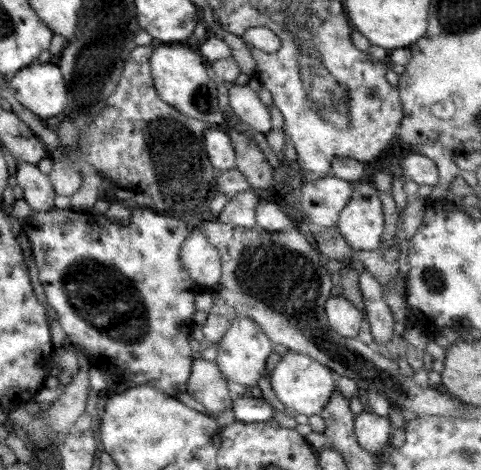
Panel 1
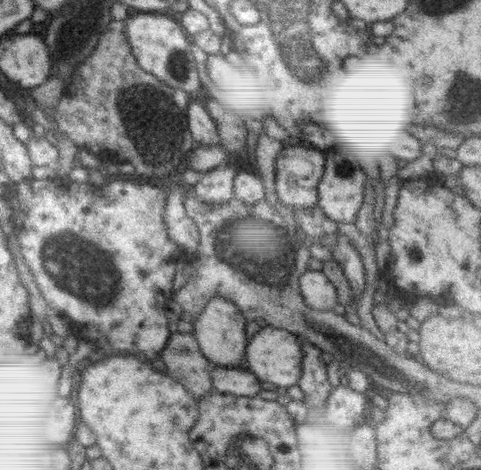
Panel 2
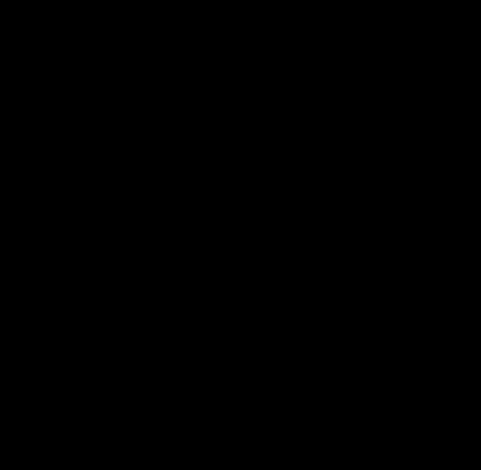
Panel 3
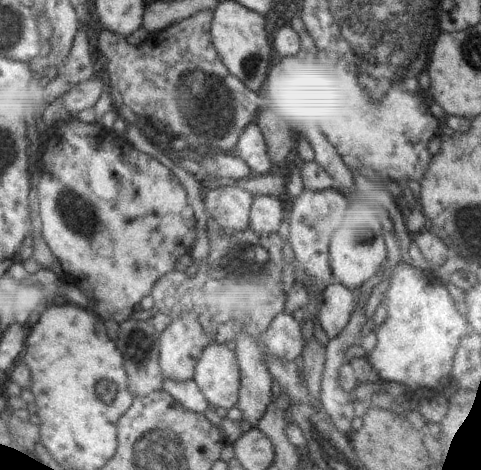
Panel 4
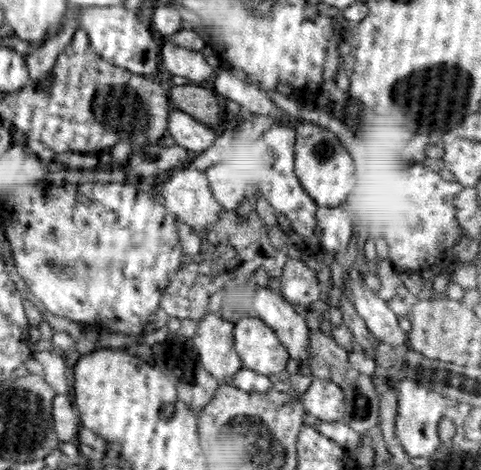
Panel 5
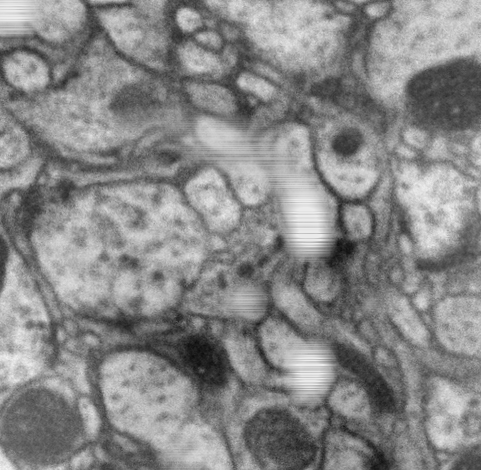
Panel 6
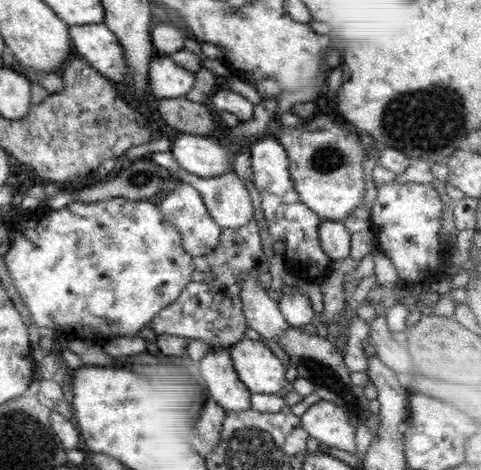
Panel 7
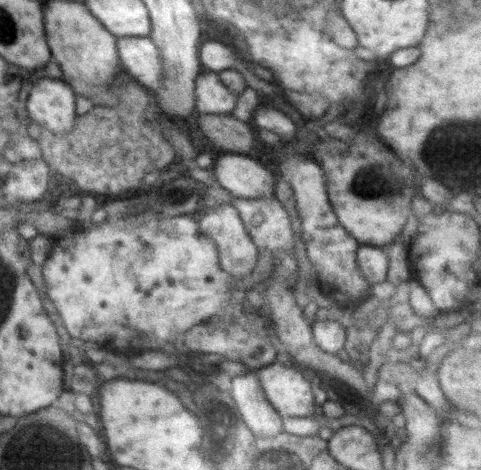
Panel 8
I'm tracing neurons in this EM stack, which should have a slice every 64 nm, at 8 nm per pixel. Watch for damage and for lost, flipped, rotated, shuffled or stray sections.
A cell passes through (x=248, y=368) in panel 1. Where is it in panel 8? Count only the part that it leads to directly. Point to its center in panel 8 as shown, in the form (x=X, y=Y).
(x=262, y=421)

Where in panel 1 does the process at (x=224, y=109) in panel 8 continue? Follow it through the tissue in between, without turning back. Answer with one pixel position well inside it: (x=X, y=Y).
(x=243, y=100)

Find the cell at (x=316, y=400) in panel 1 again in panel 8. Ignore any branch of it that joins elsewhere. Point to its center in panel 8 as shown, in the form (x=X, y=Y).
(x=287, y=393)

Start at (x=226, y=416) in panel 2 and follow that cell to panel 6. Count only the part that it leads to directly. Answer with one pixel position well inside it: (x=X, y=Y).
(x=276, y=440)

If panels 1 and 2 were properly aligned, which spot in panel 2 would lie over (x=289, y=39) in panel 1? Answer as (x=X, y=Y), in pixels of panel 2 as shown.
(x=271, y=11)

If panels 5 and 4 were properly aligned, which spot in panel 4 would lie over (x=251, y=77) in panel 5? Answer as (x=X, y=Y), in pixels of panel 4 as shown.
(x=335, y=133)

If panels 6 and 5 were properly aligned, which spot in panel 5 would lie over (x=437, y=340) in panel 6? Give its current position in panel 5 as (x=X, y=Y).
(x=412, y=345)

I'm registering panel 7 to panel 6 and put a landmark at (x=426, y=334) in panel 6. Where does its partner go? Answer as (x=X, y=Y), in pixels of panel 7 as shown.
(x=403, y=355)

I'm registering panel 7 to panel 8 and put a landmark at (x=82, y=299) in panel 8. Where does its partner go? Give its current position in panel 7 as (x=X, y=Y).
(x=47, y=288)

